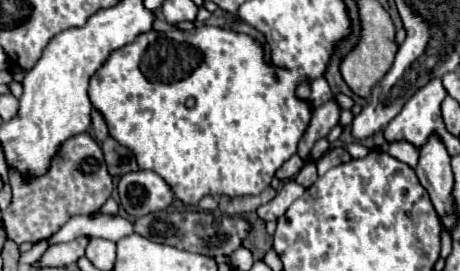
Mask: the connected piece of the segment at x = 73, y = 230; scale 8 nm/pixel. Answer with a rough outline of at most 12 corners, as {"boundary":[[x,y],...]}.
{"boundary":[[119,214],[73,216],[49,244],[79,236],[117,242],[133,234],[133,224]]}

